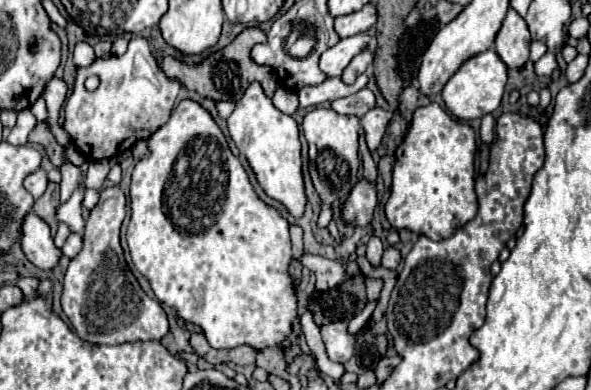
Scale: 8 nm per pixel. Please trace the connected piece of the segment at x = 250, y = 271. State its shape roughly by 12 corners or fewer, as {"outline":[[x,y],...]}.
{"outline":[[181,100],[127,244],[213,348],[281,346],[289,224]]}

